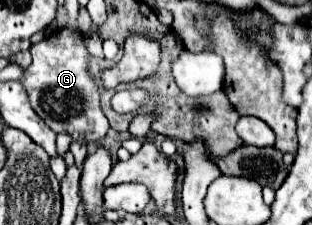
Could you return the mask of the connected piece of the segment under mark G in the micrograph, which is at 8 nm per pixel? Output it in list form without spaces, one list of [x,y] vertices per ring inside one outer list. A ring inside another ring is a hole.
[[[59,29],[47,35],[43,41],[31,45],[33,63],[27,67],[21,79],[29,93],[35,113],[55,131],[69,133],[73,139],[85,139],[87,143],[99,141],[109,131],[109,121],[101,111],[101,88],[87,73],[87,49],[83,41],[67,31]]]

